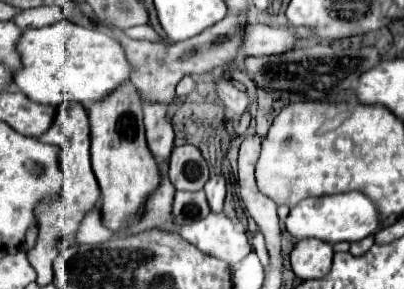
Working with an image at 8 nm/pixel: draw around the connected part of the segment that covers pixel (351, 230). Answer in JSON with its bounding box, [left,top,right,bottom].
[285,191,381,243]

